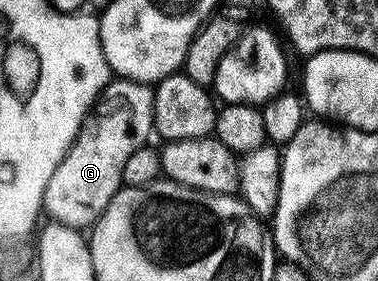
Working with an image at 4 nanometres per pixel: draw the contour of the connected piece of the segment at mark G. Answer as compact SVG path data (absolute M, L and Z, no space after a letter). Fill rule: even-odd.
M112 79L103 89L93 112L94 115L84 120L79 139L67 151L61 166L53 170L53 178L49 178L49 186L45 186L41 207L46 215L47 212L51 215L48 217L54 223L80 230L90 229L107 209L123 184L129 154L144 147L150 141L147 139L153 136L155 93L152 85L140 84L137 80Z

